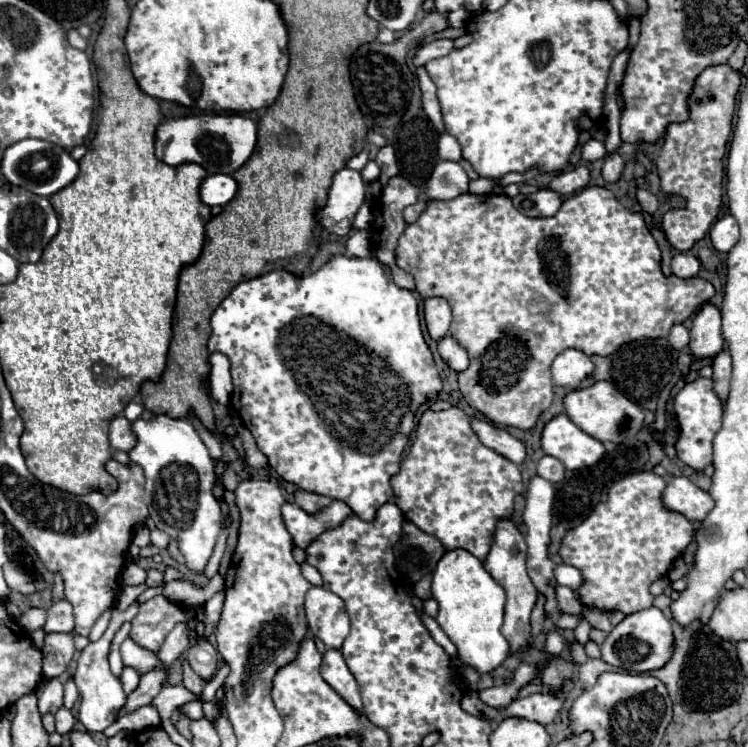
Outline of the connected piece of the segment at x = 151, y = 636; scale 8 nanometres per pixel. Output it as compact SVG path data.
M156 595L144 605L140 605L138 615L132 619L130 637L140 647L154 651L154 649L160 649L166 635L174 629L176 623L188 625L186 607L170 601L164 595Z

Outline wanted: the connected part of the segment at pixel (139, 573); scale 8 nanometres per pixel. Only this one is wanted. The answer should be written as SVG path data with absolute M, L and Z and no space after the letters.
M128 563L122 573L120 573L120 583L122 585L140 585L146 579L146 571L140 569L136 563Z

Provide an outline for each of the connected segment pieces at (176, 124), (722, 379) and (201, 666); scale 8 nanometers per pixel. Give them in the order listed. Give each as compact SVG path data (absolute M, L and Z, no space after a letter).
M192 115L182 119L168 119L156 133L156 157L168 165L198 163L208 173L232 175L246 163L256 145L256 125L242 115Z
M722 349L716 357L714 357L714 363L712 363L712 369L714 369L714 391L718 393L718 397L722 401L726 401L728 397L728 383L730 383L730 377L732 377L732 357L726 349Z
M206 629L206 635L200 643L196 643L190 651L188 651L188 661L192 671L196 673L201 679L210 679L210 675L216 671L220 657L216 653L216 649L206 641L206 637L210 635L210 629Z

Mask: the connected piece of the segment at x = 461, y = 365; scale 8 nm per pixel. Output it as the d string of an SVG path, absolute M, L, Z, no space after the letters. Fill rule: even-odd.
M446 335L438 341L438 353L454 371L468 369L468 353L452 335Z

